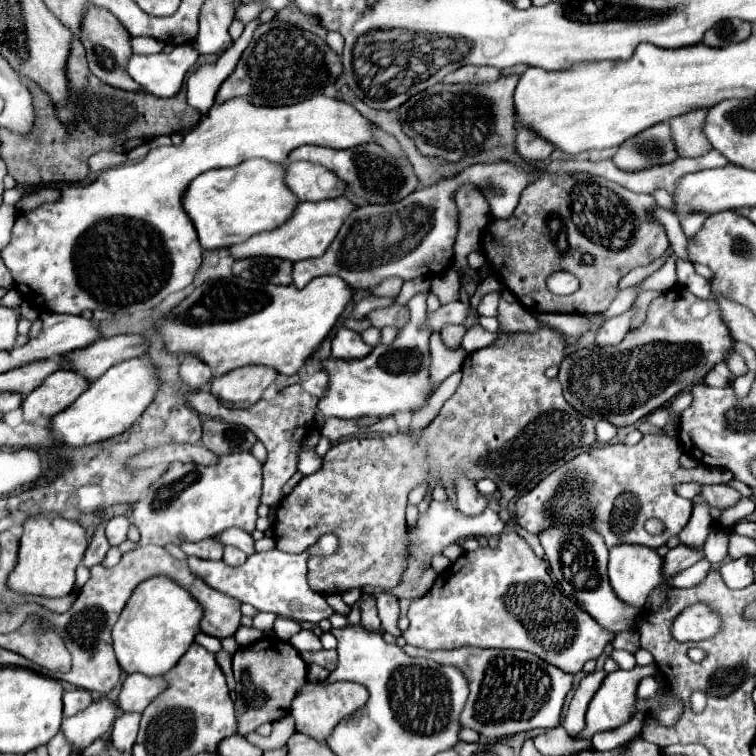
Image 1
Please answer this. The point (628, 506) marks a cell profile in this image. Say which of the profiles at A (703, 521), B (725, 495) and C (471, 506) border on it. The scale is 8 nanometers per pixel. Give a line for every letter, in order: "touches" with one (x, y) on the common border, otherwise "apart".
A: touches (689, 518)
B: touches (714, 483)
C: apart

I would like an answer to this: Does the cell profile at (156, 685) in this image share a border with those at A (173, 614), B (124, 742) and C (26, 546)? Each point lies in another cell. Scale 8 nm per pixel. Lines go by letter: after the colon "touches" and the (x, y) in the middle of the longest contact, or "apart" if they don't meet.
A: touches (145, 674)
B: touches (131, 711)
C: apart

